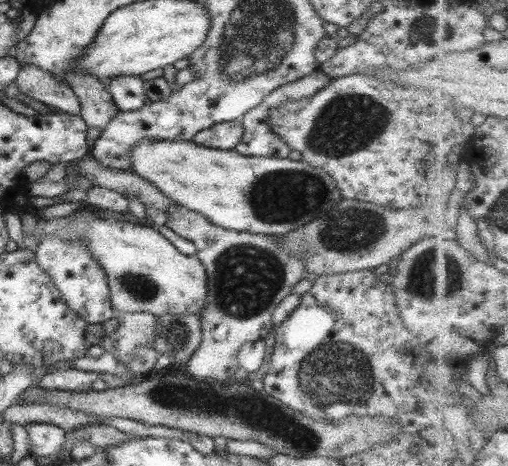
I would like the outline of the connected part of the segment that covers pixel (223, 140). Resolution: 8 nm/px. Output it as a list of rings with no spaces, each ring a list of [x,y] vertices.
[[[240,119],[214,124],[205,130],[194,134],[191,141],[198,146],[218,150],[233,150],[242,137],[242,124]]]

